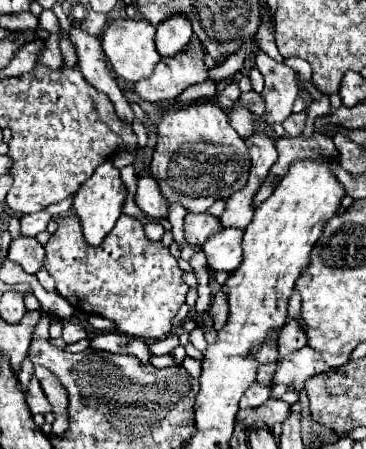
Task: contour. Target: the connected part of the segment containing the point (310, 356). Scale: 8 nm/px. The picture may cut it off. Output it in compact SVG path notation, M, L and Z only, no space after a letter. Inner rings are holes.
M305 346L299 352L293 352L291 356L285 356L277 362L277 370L273 374L273 384L289 384L297 390L301 390L303 382L309 376L321 374L321 372L331 372L333 368L329 368L325 364L325 360L321 360L321 354L313 352L313 348Z

